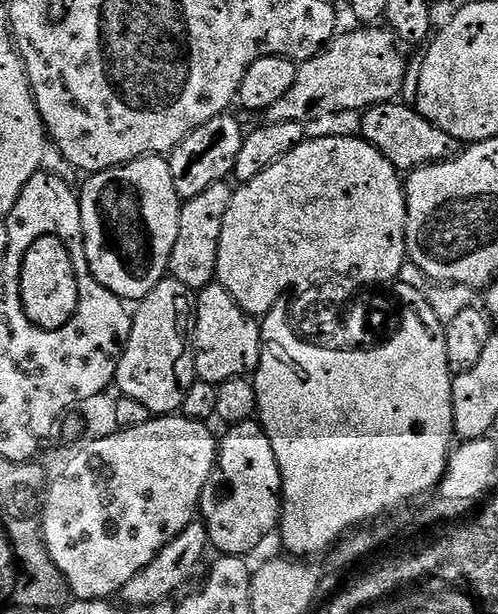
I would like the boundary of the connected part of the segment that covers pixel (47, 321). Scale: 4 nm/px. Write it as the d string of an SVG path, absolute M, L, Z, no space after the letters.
M45 235L27 250L21 266L21 304L33 325L52 331L64 328L72 320L79 298L76 262L62 239Z

